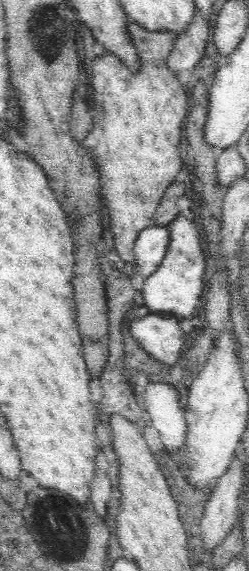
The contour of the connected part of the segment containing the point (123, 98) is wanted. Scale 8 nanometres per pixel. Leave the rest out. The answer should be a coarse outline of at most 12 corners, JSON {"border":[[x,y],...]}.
{"border":[[127,22],[139,66],[89,71],[91,132],[114,246],[133,262],[180,174],[188,95],[178,34]]}

